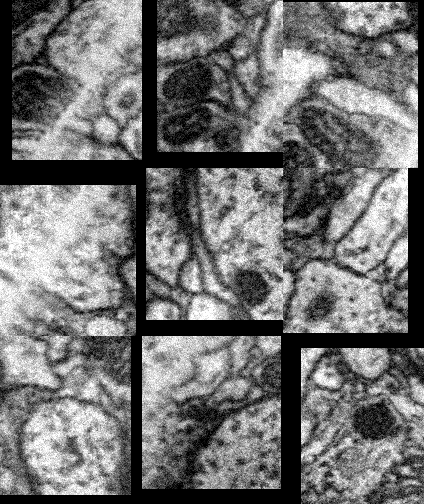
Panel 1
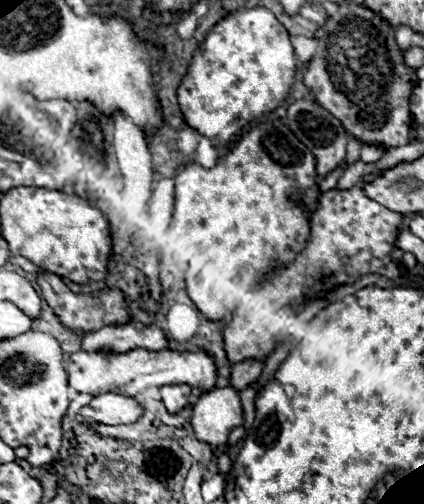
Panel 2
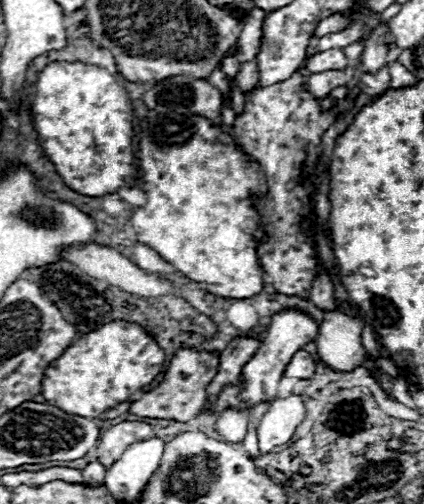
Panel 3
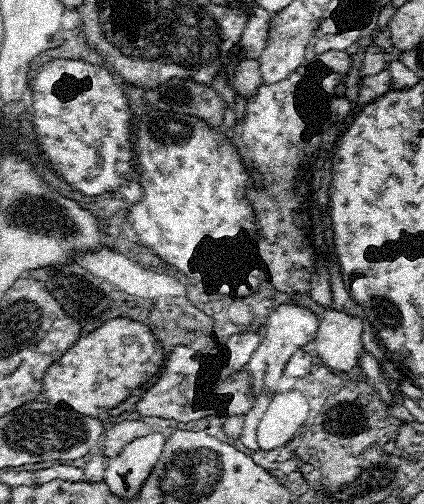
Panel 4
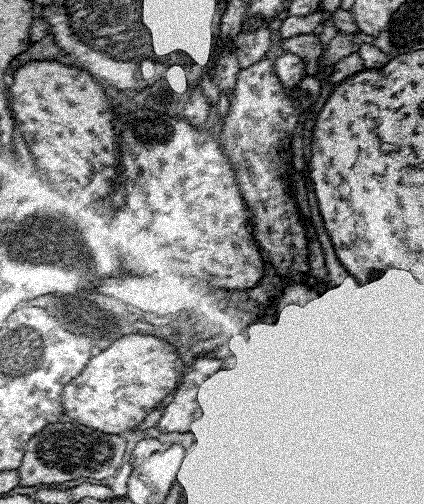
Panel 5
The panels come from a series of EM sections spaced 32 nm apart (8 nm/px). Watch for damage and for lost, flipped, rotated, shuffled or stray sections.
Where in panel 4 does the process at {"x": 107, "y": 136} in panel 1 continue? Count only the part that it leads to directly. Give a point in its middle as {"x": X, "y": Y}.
{"x": 95, "y": 472}

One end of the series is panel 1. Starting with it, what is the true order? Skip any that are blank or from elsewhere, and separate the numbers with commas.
1, 2, 3, 4, 5

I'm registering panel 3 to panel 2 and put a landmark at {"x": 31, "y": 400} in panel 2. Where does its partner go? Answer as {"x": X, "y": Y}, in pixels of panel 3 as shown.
{"x": 224, "y": 487}

